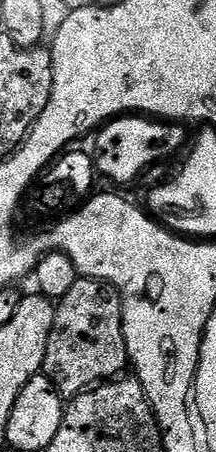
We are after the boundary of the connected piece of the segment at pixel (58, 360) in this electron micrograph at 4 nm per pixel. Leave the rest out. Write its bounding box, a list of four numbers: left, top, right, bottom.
[43,276,129,400]

